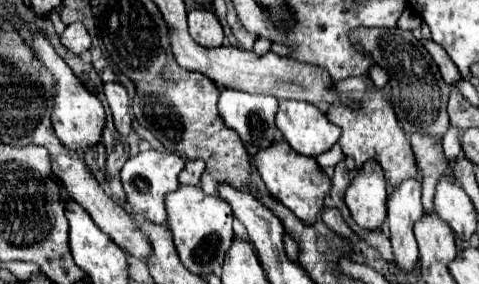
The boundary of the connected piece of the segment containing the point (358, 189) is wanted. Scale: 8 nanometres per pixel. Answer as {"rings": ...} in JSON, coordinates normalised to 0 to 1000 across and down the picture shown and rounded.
{"rings":[[[785,567],[764,574],[718,694],[735,771],[760,806],[793,806],[806,771],[806,630]]]}

